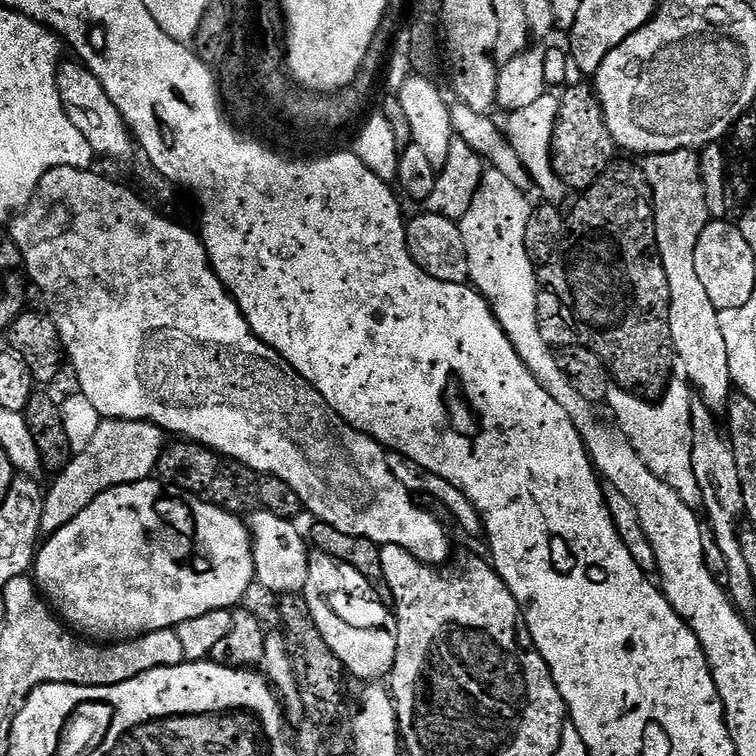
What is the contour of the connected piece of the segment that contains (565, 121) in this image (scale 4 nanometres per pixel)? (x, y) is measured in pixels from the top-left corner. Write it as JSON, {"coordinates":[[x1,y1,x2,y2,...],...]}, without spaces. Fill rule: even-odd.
{"coordinates":[[569,83,560,96,560,109,552,135,552,169,569,189,586,190,607,168,612,167,616,155,618,149,606,126,595,87,591,83]]}

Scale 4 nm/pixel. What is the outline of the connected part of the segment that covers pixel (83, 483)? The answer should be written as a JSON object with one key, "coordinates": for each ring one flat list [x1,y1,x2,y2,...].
{"coordinates":[[101,419,90,446,73,455,67,466,59,469,57,476,60,477,53,482,52,489,47,489,40,523,41,533,51,534,62,530,62,526,78,518,78,514,82,514,82,510,86,510,86,506,90,506,90,502,94,502,94,498,106,490,149,479,157,471,165,447,164,429,151,424,149,420]]}

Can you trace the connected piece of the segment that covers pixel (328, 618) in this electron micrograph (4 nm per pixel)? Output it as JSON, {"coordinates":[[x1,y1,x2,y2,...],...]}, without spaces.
{"coordinates":[[313,551,308,559,307,582,303,598,318,626,318,634,326,638,326,646,338,654,345,673,364,682,380,682,391,673,398,650,398,622,395,611,380,602,375,583,335,556]]}

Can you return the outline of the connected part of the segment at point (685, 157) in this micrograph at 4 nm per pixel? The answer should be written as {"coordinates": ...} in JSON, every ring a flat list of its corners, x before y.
{"coordinates":[[683,148,677,152,653,152,642,167,652,191,652,208,656,212,656,245,670,282,670,334,675,359,692,379,703,403,720,414,734,396,734,381,730,374,730,354,726,354,725,339,718,324,719,312,707,294,708,284,698,280,694,266,695,246,699,235,710,221,707,210,705,182,701,176,701,157]]}

